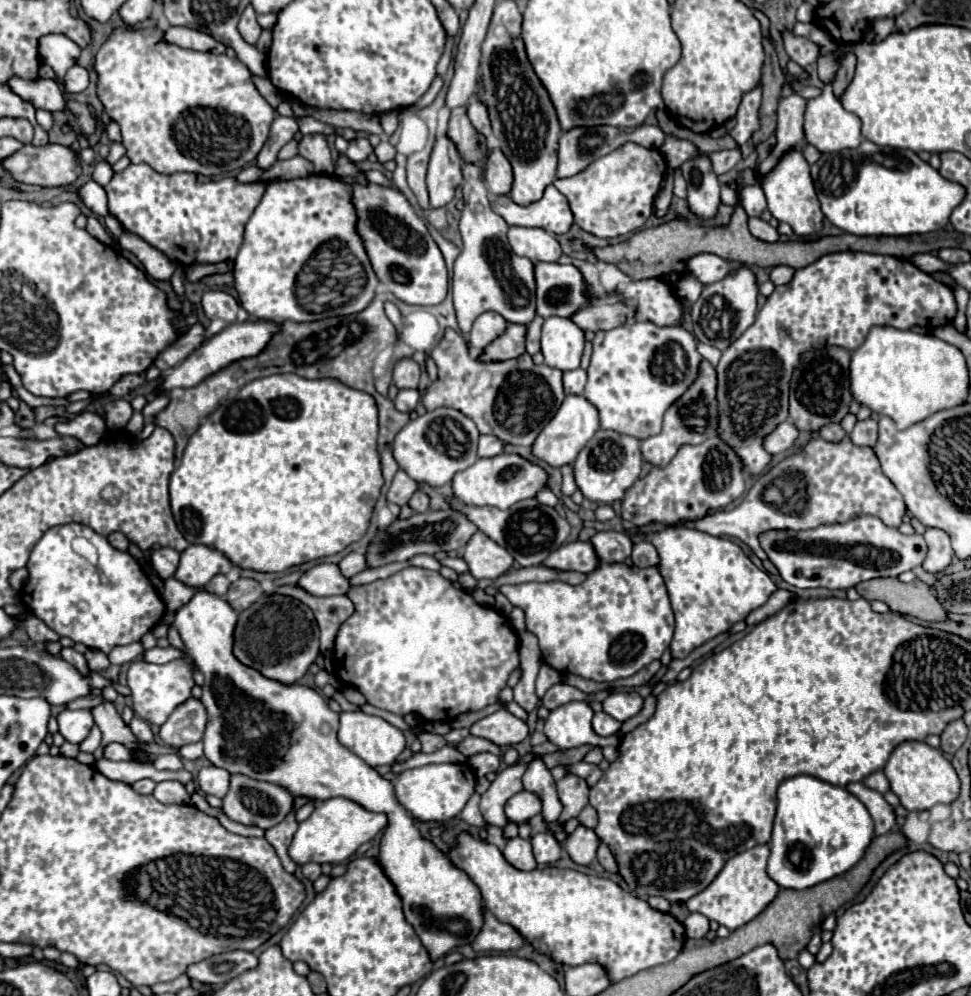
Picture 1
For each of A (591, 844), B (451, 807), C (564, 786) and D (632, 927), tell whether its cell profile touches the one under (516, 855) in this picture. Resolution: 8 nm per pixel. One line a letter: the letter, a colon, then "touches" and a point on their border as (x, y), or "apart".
A: apart
B: apart
C: apart
D: touches (516, 867)

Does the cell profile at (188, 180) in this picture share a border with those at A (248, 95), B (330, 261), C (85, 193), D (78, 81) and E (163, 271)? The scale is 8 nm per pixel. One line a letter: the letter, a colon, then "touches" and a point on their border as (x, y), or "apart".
A: touches (166, 173)
B: touches (247, 222)
C: touches (107, 199)
D: apart
E: touches (151, 246)

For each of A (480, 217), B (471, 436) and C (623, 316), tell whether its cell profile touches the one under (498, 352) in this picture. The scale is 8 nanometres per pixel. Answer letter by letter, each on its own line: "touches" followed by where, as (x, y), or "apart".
A: touches (516, 323)
B: apart
C: apart

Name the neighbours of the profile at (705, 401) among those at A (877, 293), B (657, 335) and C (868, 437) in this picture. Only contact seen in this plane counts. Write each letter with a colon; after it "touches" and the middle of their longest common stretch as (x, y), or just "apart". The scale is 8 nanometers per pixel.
A: touches (716, 400)
B: touches (673, 403)
C: apart

